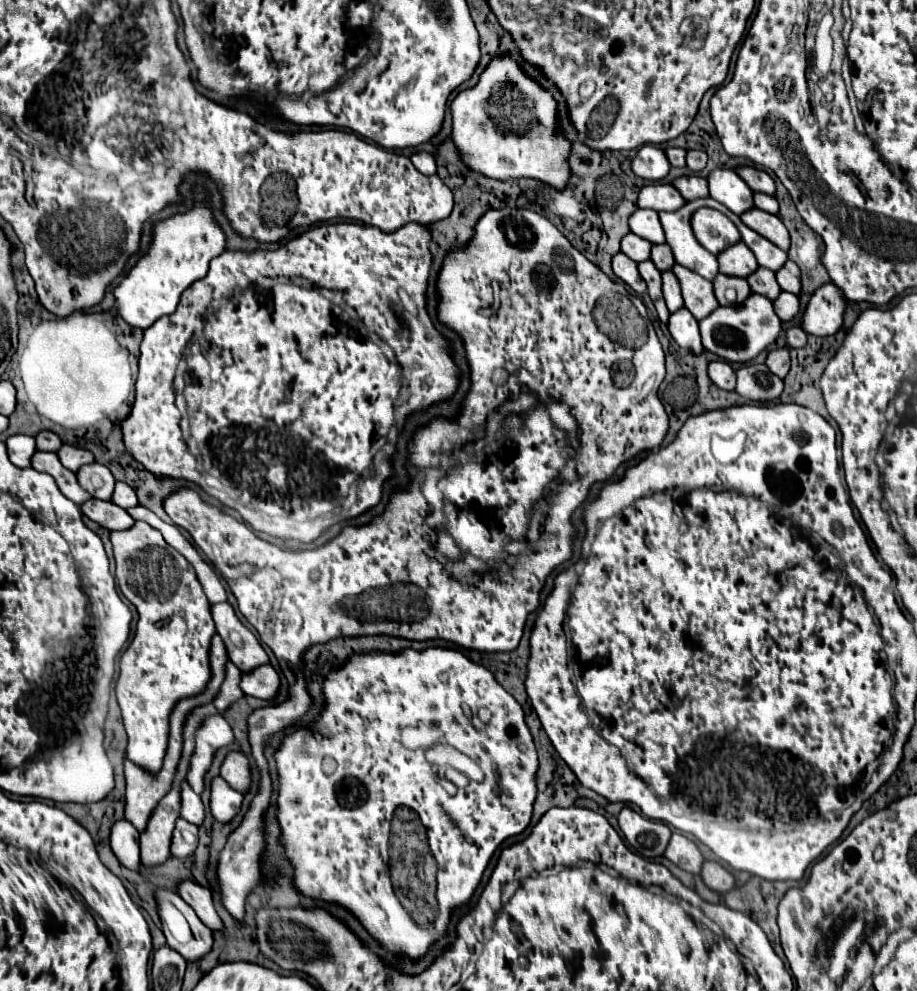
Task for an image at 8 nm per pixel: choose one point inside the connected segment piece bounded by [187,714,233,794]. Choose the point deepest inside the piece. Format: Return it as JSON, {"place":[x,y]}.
{"place":[214,732]}

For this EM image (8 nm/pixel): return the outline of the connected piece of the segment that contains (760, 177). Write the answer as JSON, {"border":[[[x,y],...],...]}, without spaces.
{"border":[[[737,166],[735,172],[745,180],[745,184],[753,190],[753,192],[763,192],[763,194],[775,194],[775,184],[773,178],[763,172],[757,170],[753,166]]]}

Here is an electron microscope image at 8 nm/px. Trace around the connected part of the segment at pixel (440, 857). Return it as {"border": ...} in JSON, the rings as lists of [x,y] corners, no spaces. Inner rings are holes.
{"border":[[[427,648],[427,650],[403,650],[403,654],[379,654],[379,650],[371,650],[371,654],[351,654],[351,658],[347,658],[347,662],[343,666],[339,666],[339,670],[331,670],[325,680],[323,680],[323,696],[325,696],[325,702],[323,702],[323,710],[321,714],[315,718],[313,724],[309,724],[307,728],[297,728],[295,732],[287,734],[281,738],[279,742],[279,748],[275,750],[273,758],[275,758],[275,766],[277,766],[277,776],[279,776],[279,792],[277,792],[277,822],[279,826],[283,828],[281,836],[279,836],[279,842],[283,846],[283,854],[285,854],[285,860],[293,866],[293,888],[297,894],[301,896],[307,896],[307,898],[315,898],[315,900],[323,900],[327,904],[339,904],[341,908],[345,908],[347,912],[351,912],[359,922],[361,926],[369,932],[369,936],[373,940],[379,942],[381,948],[385,948],[387,952],[391,954],[403,954],[405,958],[409,958],[411,962],[417,962],[419,958],[423,958],[429,950],[429,946],[439,940],[445,930],[447,930],[447,922],[449,922],[449,916],[451,916],[451,910],[457,908],[457,906],[463,906],[469,902],[469,898],[473,896],[475,888],[479,886],[481,882],[481,876],[489,864],[489,858],[491,854],[497,850],[497,846],[511,838],[511,836],[517,836],[521,834],[529,822],[531,822],[531,814],[533,814],[533,802],[537,798],[537,770],[539,770],[539,760],[537,760],[537,750],[535,750],[535,744],[533,744],[533,736],[525,724],[525,716],[523,716],[523,710],[519,706],[519,702],[501,686],[495,682],[495,676],[481,664],[477,662],[471,662],[461,650],[453,650],[453,648]],[[417,722],[425,722],[425,724],[433,724],[433,726],[439,726],[443,732],[445,732],[445,740],[449,744],[453,744],[457,750],[469,754],[479,766],[481,770],[485,772],[485,782],[479,784],[479,782],[469,782],[467,788],[458,789],[453,798],[437,784],[435,780],[435,772],[431,770],[429,762],[425,760],[425,750],[407,750],[401,746],[401,730],[409,724],[417,724]],[[323,758],[333,758],[335,760],[335,770],[331,774],[325,774],[323,772]],[[397,806],[407,806],[411,810],[419,810],[419,818],[421,818],[421,824],[425,826],[427,830],[427,840],[429,840],[429,848],[437,860],[437,866],[439,866],[439,872],[437,872],[437,900],[439,900],[439,916],[433,924],[429,924],[427,928],[425,926],[417,926],[413,922],[413,918],[407,914],[407,910],[401,906],[401,902],[397,900],[395,892],[393,892],[393,886],[391,886],[391,878],[387,874],[387,838],[389,838],[389,822],[391,822],[391,816],[395,812]]]}

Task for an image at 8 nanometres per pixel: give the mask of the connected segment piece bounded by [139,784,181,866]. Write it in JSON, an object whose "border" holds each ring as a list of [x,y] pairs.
{"border":[[[171,786],[165,794],[163,802],[155,806],[145,830],[139,834],[141,848],[141,864],[143,866],[159,866],[169,858],[171,832],[175,828],[175,820],[179,818],[179,786]]]}

